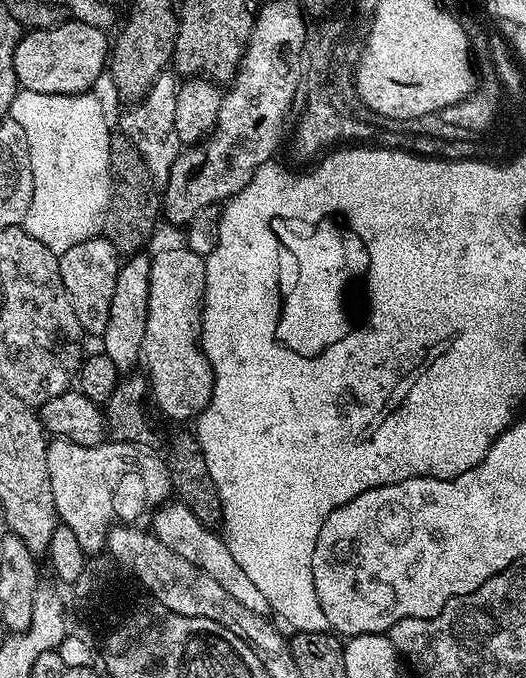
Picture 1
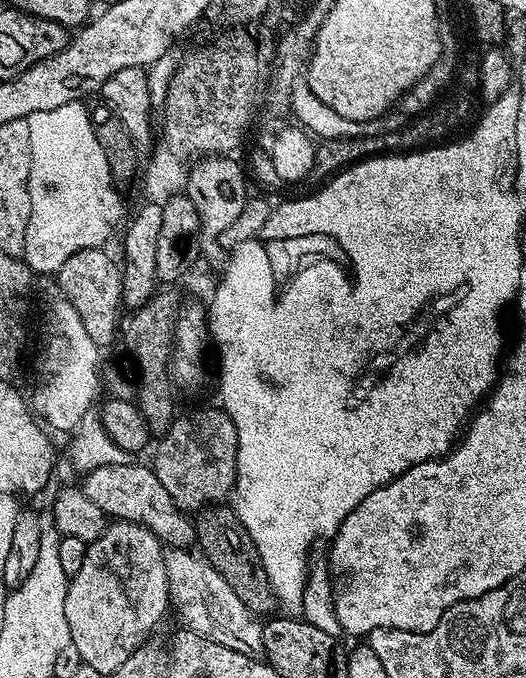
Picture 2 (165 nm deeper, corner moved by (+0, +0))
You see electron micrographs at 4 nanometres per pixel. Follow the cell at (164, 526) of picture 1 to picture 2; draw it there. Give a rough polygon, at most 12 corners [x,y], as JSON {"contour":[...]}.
{"contour":[[149,465],[83,473],[105,516],[142,524],[168,546],[197,539],[189,513]]}

